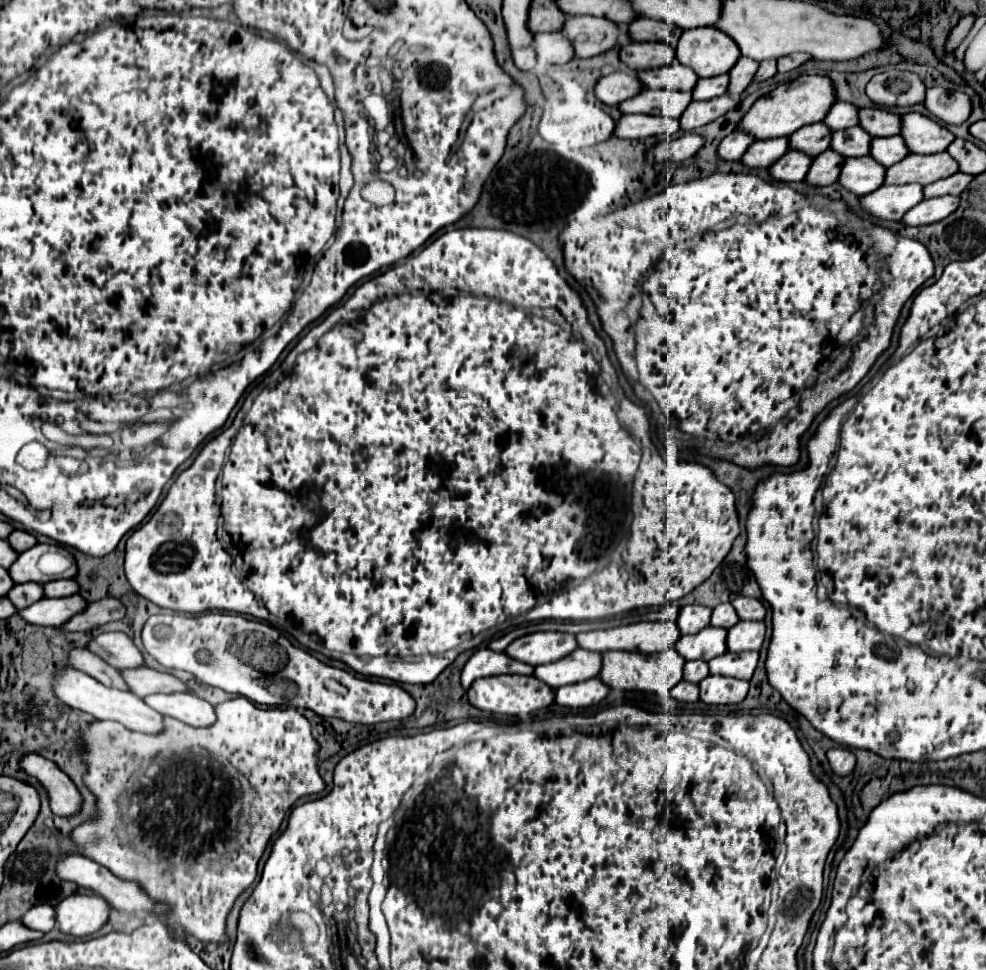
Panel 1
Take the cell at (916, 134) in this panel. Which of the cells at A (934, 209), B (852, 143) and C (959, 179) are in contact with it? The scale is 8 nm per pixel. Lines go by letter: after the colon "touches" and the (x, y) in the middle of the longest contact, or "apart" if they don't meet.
A: apart
B: apart
C: apart

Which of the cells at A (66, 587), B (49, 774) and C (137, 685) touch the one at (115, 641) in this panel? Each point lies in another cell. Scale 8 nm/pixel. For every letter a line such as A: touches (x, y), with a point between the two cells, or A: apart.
A: apart
B: apart
C: touches (130, 667)

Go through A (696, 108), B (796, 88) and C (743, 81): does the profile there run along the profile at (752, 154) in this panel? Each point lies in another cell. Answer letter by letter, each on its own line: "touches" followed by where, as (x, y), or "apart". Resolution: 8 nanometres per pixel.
A: apart
B: touches (771, 138)
C: apart

